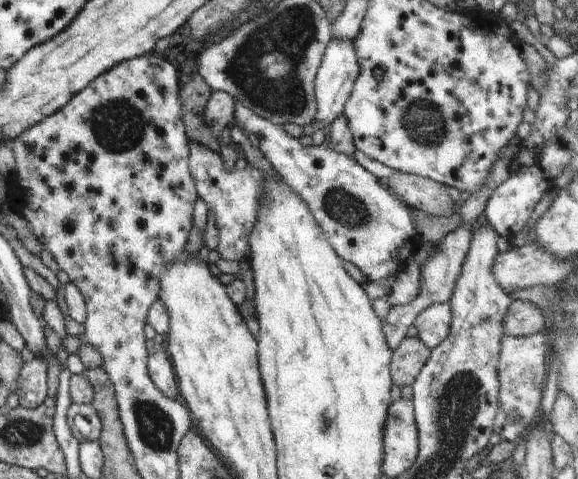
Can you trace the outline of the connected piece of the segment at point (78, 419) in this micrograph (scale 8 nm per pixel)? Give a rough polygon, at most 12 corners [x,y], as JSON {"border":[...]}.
{"border":[[73,403],[70,431],[80,442],[97,443],[103,428],[92,405]]}

